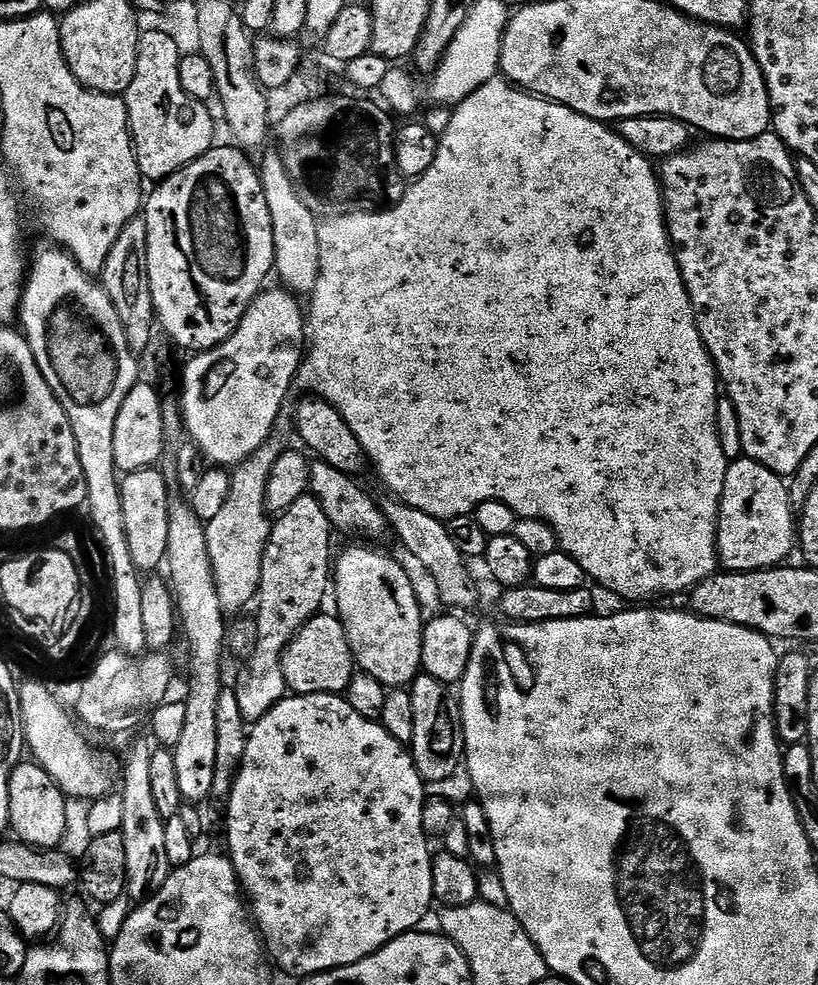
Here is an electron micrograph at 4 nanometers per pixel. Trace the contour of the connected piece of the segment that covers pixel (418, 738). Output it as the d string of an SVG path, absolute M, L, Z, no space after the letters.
M421 674L412 681L410 693L413 700L414 736L410 745L412 761L416 763L418 774L431 776L461 775L465 767L464 724L460 721L460 709L448 701L445 685L430 675Z

